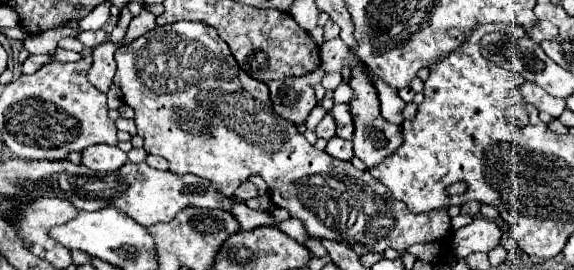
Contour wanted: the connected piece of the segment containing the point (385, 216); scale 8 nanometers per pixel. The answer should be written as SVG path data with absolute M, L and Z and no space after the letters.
M202 22L157 25L152 32L144 34L132 44L118 48L114 60L118 66L114 82L122 90L124 104L128 104L136 114L134 122L138 136L144 138L144 150L148 154L166 158L172 174L194 174L210 180L224 196L232 196L248 176L260 176L268 184L272 204L288 210L292 218L298 218L312 238L338 240L358 254L384 252L386 248L402 250L418 242L438 242L446 246L444 240L448 234L452 234L446 208L414 214L406 208L406 204L394 200L388 188L374 180L374 176L370 176L366 170L356 170L350 162L336 160L308 144L294 124L272 112L268 86L250 78L236 64L230 48L212 26Z

